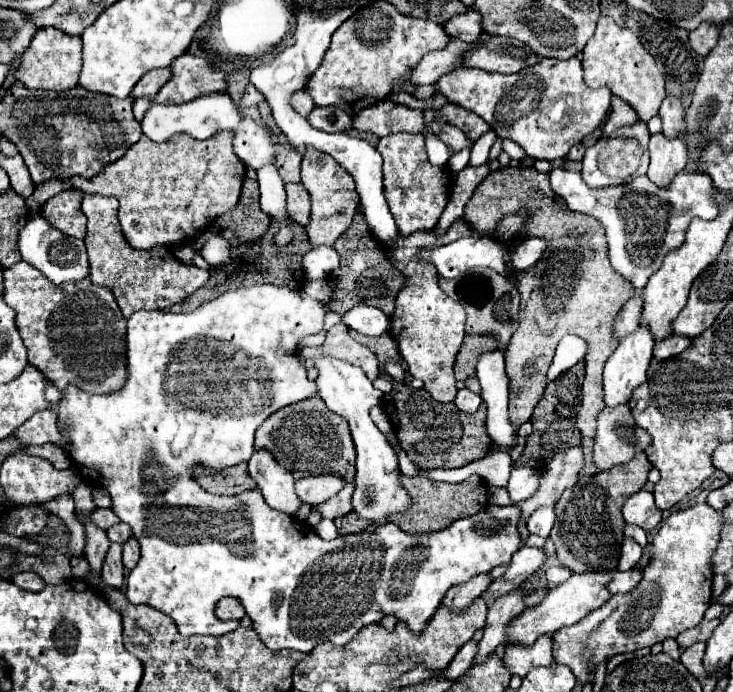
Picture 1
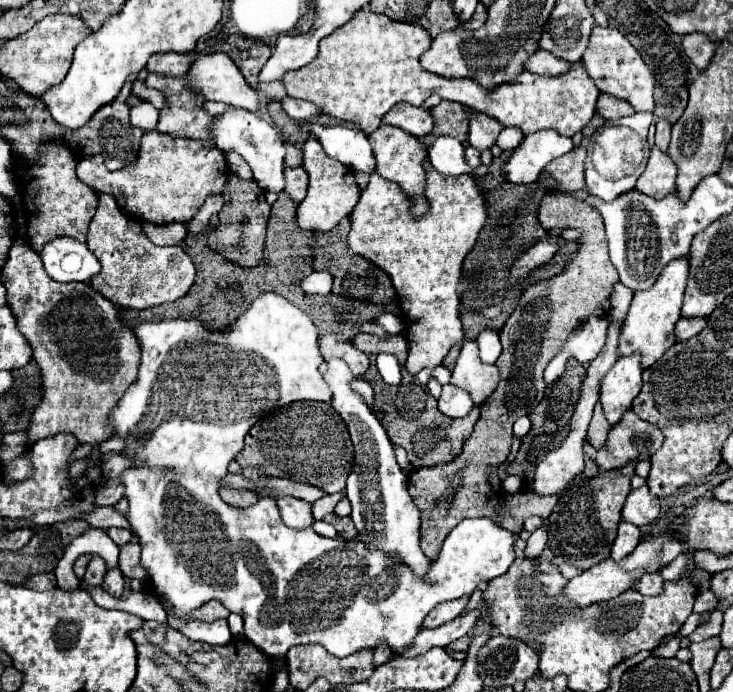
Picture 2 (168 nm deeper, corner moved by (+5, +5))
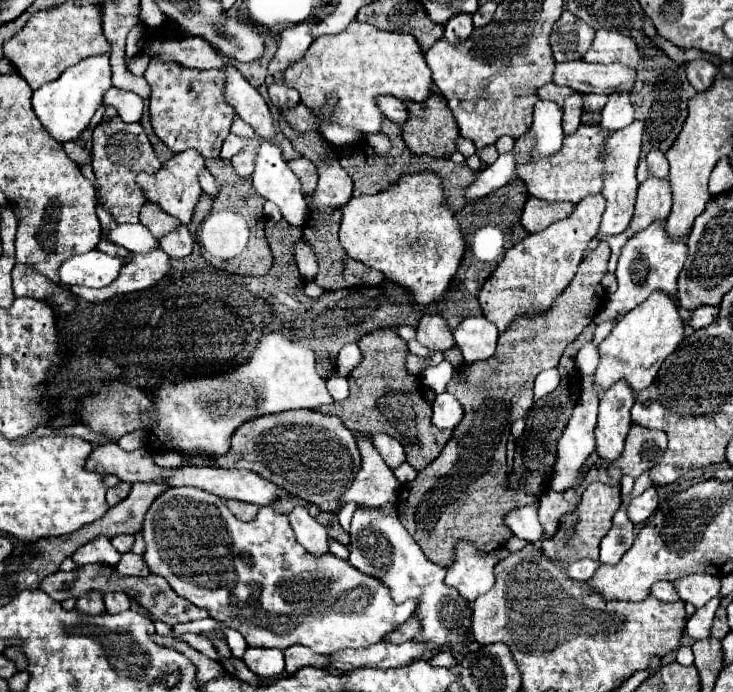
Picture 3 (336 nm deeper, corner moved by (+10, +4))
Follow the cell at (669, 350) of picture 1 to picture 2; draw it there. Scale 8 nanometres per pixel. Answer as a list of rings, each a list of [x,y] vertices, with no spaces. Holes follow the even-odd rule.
[[[680,318],[680,322],[676,324],[676,338],[690,340],[706,326],[706,322],[708,322],[708,318]]]

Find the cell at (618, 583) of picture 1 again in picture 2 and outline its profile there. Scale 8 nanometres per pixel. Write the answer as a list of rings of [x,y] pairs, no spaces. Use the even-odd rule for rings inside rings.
[[[656,572],[656,574],[644,574],[642,580],[636,584],[636,590],[646,596],[658,596],[658,594],[662,594],[662,586],[664,586],[664,580]]]

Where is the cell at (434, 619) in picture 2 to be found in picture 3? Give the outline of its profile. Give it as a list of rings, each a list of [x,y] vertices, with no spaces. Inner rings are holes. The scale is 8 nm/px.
[[[411,617],[399,629],[395,629],[391,635],[385,635],[385,641],[389,641],[389,643],[403,643],[403,641],[413,639],[417,633],[421,633],[421,621],[417,617]]]

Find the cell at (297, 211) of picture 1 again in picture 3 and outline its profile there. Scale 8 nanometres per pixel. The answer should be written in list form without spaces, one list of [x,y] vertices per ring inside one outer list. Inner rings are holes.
[[[299,157],[295,161],[289,161],[289,167],[297,175],[297,179],[301,181],[301,187],[303,187],[305,195],[311,195],[317,187],[317,169],[315,169],[315,165],[309,159]]]

